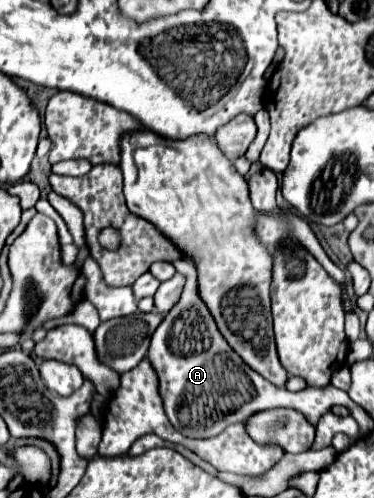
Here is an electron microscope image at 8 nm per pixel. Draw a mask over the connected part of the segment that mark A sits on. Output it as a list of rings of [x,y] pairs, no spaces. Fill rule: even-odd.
[[[175,261],[173,265],[187,277],[187,283],[179,303],[165,315],[153,333],[147,357],[159,375],[159,393],[163,397],[165,413],[179,433],[185,437],[215,437],[231,423],[239,423],[255,413],[279,407],[303,413],[305,419],[316,426],[323,413],[327,413],[335,403],[343,401],[343,395],[347,393],[339,393],[339,389],[333,385],[327,389],[301,389],[291,393],[275,387],[245,365],[221,337],[213,315],[199,297],[195,263]]]

